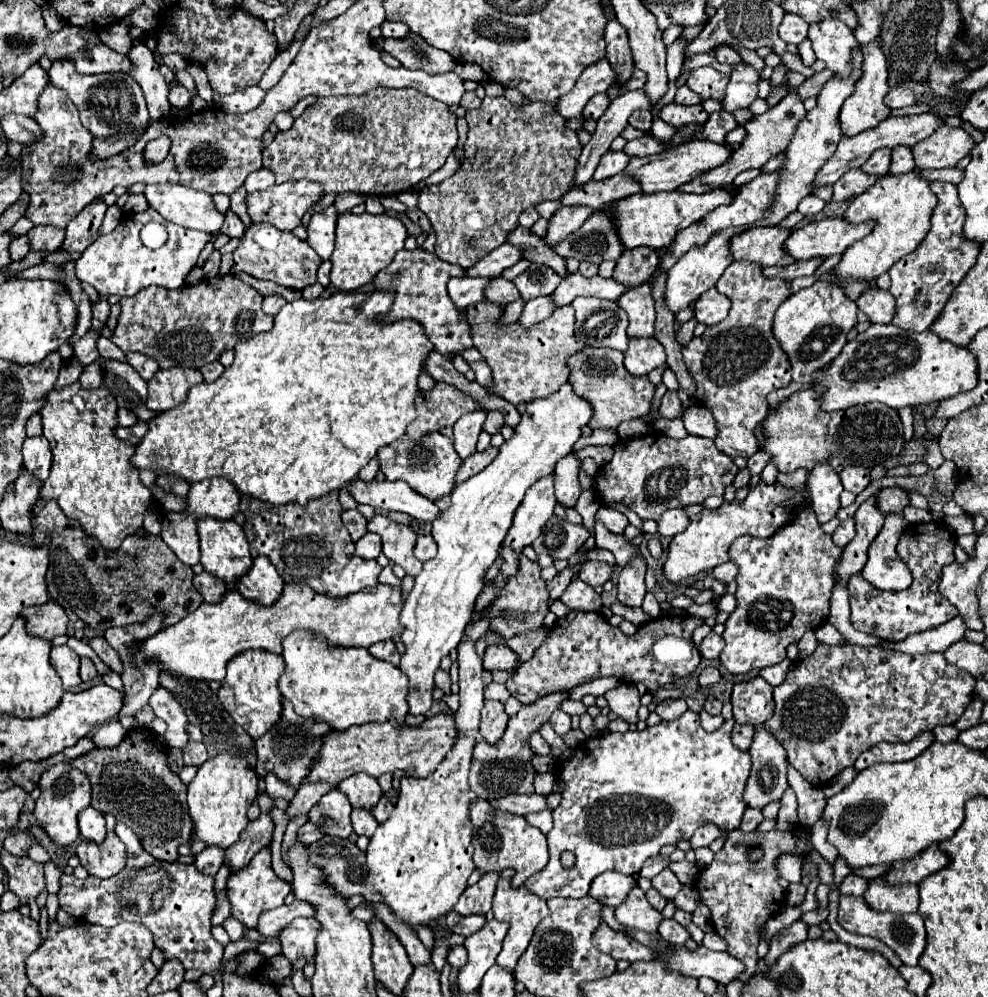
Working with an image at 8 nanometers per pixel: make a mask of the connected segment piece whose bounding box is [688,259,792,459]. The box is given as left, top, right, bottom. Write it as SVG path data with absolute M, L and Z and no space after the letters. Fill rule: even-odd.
M734 261L718 279L716 289L732 301L732 309L724 321L706 327L702 335L710 335L710 367L706 369L708 351L700 359L692 359L688 367L700 363L700 369L688 369L696 381L696 401L712 411L718 437L714 445L730 457L752 457L758 449L754 427L768 415L768 393L786 387L790 377L790 361L780 343L772 335L776 309L790 297L792 281L780 277L764 277L762 267L752 261Z

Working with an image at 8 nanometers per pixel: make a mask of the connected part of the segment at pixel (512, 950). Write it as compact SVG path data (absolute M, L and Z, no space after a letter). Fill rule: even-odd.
M506 869L506 871L500 873L498 885L496 885L496 895L494 895L494 905L492 905L494 917L496 917L498 921L510 923L508 935L506 935L506 939L504 939L504 945L502 945L502 951L500 951L496 963L498 963L498 965L504 965L506 969L512 969L512 971L514 971L514 967L516 967L520 955L526 951L526 947L528 947L528 943L530 943L530 939L532 939L532 935L534 935L536 925L550 913L546 901L540 899L540 897L536 897L534 893L530 893L524 885L518 887L518 889L514 889L514 887L510 885L514 873L516 873L514 869Z

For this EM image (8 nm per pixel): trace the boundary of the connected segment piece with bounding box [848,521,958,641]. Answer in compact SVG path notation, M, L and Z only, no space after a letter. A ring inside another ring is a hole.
M924 523L910 525L898 541L898 557L912 569L912 585L906 591L880 591L860 577L848 581L852 625L858 631L876 635L888 641L902 641L912 633L934 629L958 615L958 609L938 593L942 567L954 561L954 535L946 529L944 523Z

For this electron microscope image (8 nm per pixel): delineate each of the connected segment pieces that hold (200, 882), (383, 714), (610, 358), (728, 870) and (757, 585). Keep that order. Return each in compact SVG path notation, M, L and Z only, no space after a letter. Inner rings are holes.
M120 821L116 823L114 831L118 833L120 841L128 849L126 869L110 879L98 879L92 875L88 875L86 879L76 879L72 873L64 873L62 881L60 881L60 893L58 893L60 907L66 913L70 913L74 919L80 919L86 923L96 923L102 927L114 927L120 921L142 923L150 929L150 933L154 935L154 945L164 951L166 959L172 959L172 957L180 959L184 969L198 969L202 973L216 971L222 961L224 947L210 935L210 927L212 927L210 917L214 913L214 903L216 903L214 877L200 873L194 865L186 867L184 863L166 863L166 861L154 859L150 853L146 853L142 849L138 835Z
M294 631L282 639L282 657L286 669L278 679L278 689L302 717L326 721L332 729L344 731L350 725L388 721L392 715L404 721L408 713L408 677L388 661L372 657L368 649L332 647L320 633Z
M586 347L580 353L570 357L570 381L576 389L576 393L584 395L592 407L594 415L588 423L590 429L616 429L622 421L646 417L652 411L654 391L656 387L650 383L646 375L634 377L630 375L622 365L622 353L608 347Z
M796 825L788 831L778 831L772 829L768 833L752 831L744 833L740 829L726 833L724 847L714 855L712 863L700 871L696 877L694 887L698 889L700 901L710 909L712 913L712 925L716 933L728 943L728 953L738 957L744 965L744 977L742 981L748 981L748 977L756 971L756 947L758 947L758 927L762 927L770 915L772 915L772 905L784 905L784 889L778 885L778 871L774 867L778 855L784 853L810 853L812 841L810 837L804 835L804 827ZM750 847L762 847L764 857L760 863L750 863L746 859L746 851Z
M810 507L798 509L794 521L784 529L780 529L770 539L756 539L748 535L738 537L730 549L730 559L736 561L740 567L736 575L738 605L726 621L726 631L724 631L726 645L724 651L720 653L720 663L730 673L748 673L750 669L760 671L764 667L772 667L786 657L786 647L790 643L798 643L808 629L820 627L830 613L830 595L834 589L832 573L836 561L840 559L840 553L842 549L832 545L832 537L822 531Z

